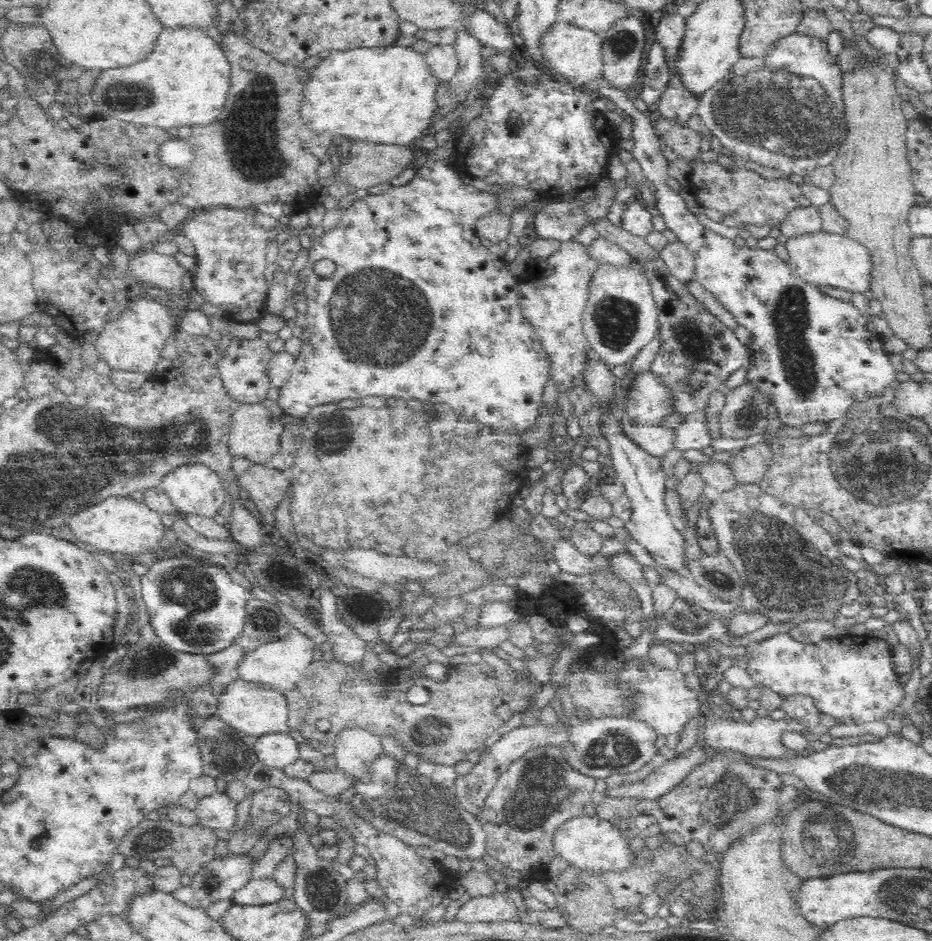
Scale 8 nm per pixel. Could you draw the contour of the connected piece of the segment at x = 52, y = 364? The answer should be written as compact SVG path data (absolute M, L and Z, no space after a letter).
M48 347L36 352L32 359L21 365L21 368L23 383L16 391L16 397L23 402L50 395L63 379L60 374L60 362L50 356Z

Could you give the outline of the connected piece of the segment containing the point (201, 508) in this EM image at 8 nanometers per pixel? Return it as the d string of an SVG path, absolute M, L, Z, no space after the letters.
M200 463L180 464L160 486L176 510L187 515L214 517L228 495L217 472Z

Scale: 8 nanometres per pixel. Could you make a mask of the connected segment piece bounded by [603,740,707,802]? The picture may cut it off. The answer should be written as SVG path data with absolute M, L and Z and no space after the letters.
M699 740L699 743L684 753L684 756L675 755L666 765L657 767L654 773L646 776L644 780L632 784L622 783L617 788L607 788L603 795L610 799L657 802L664 794L676 788L690 771L694 771L706 751Z

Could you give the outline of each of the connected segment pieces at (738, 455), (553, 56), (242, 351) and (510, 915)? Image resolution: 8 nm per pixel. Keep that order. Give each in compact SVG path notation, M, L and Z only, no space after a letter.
M764 440L744 447L736 452L729 461L733 479L737 484L760 485L773 458L772 447Z
M556 20L542 33L539 52L551 75L579 88L603 77L601 44L599 33Z
M233 338L226 349L226 353L224 360L218 364L218 369L220 369L220 377L222 377L228 393L242 404L264 402L271 388L267 370L268 363L274 353L270 349L270 343L261 339Z
M508 888L505 893L496 892L491 896L472 897L459 907L454 919L464 924L472 924L476 921L487 923L516 921L531 905L529 898L520 894L519 890Z

